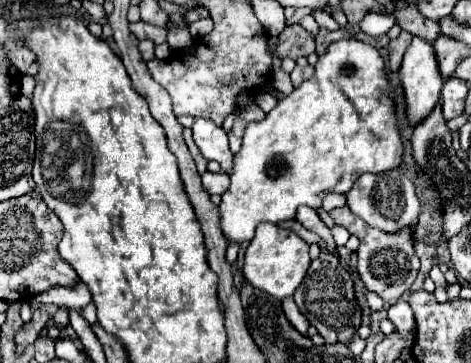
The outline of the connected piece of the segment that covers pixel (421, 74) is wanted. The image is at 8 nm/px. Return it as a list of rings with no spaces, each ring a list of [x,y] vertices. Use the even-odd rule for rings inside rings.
[[[418,36],[413,38],[399,68],[399,78],[405,90],[407,118],[415,126],[435,108],[439,92],[447,82],[439,74],[433,42],[423,42]]]

